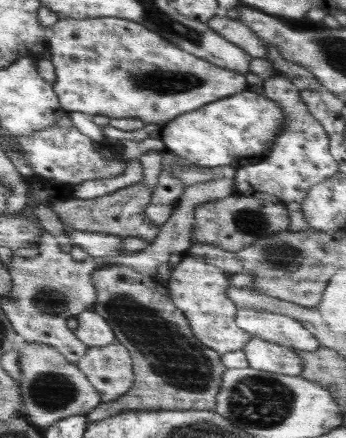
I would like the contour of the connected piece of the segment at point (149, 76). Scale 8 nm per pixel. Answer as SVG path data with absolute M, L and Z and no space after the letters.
M118 17L62 19L48 30L48 51L55 67L53 90L61 107L69 112L106 115L109 118L134 117L147 124L162 124L222 97L249 89L252 80L236 70L218 67L209 61L178 49L158 33L138 22Z

